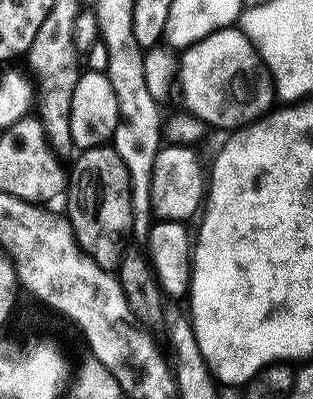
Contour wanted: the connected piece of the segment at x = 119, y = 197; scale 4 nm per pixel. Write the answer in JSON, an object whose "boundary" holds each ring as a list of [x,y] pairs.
{"boundary":[[[111,144],[82,149],[75,155],[76,162],[70,165],[68,173],[66,219],[72,225],[81,252],[98,267],[112,271],[120,264],[124,236],[127,238],[132,228],[130,179],[125,164],[118,159],[118,151]]]}

